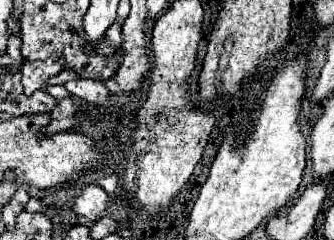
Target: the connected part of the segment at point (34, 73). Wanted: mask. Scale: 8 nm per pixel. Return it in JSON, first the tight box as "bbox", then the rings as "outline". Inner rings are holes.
{"bbox":[21,59,63,97],"outline":[[[45,59],[45,61],[27,61],[23,67],[21,67],[21,73],[23,73],[23,93],[29,97],[33,95],[35,91],[43,89],[45,87],[45,81],[49,77],[55,77],[63,67],[63,61],[61,59]]]}

